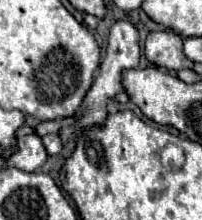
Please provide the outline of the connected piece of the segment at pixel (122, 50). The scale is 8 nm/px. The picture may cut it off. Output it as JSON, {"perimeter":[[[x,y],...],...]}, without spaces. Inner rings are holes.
{"perimeter":[[[125,18],[117,20],[113,24],[113,28],[111,28],[111,34],[109,34],[109,44],[107,44],[105,58],[101,62],[101,72],[99,72],[97,80],[93,82],[91,90],[87,92],[87,96],[83,100],[83,106],[87,108],[87,112],[77,120],[79,128],[91,128],[95,124],[103,124],[103,118],[107,116],[105,106],[107,106],[109,98],[113,98],[117,92],[123,90],[123,86],[121,86],[121,72],[125,68],[137,68],[139,56],[141,56],[141,52],[139,52],[139,32],[137,32],[137,28],[129,20],[125,20]]]}

